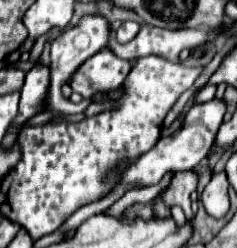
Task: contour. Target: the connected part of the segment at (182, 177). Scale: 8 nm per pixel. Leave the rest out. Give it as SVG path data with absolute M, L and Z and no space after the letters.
M194 169L190 171L180 171L180 173L174 173L168 187L160 191L160 199L164 201L166 207L174 207L174 205L180 205L186 215L190 217L190 195L192 191L196 191L198 187L198 173Z

